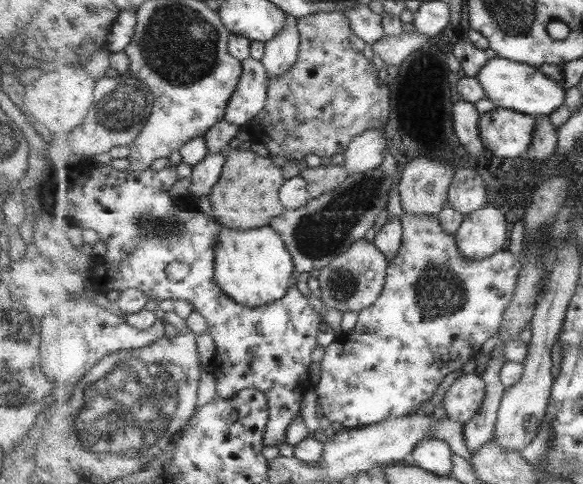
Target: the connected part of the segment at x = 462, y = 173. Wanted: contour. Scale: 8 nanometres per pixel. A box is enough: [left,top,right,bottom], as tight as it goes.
[448,165,488,215]

